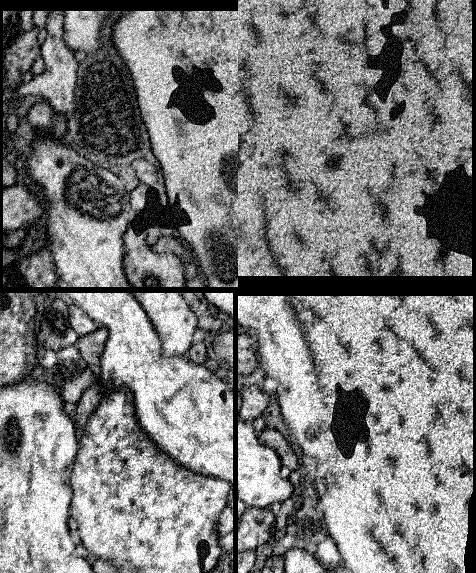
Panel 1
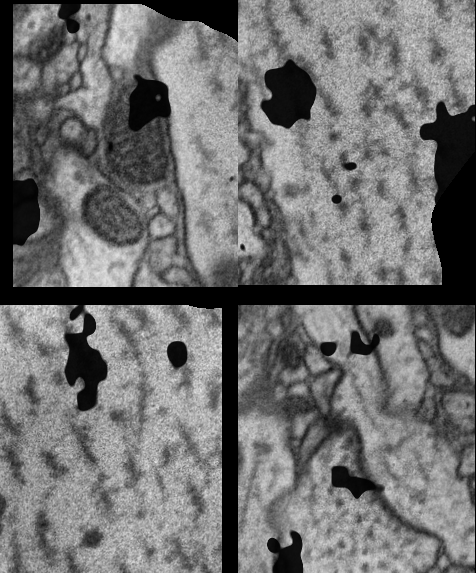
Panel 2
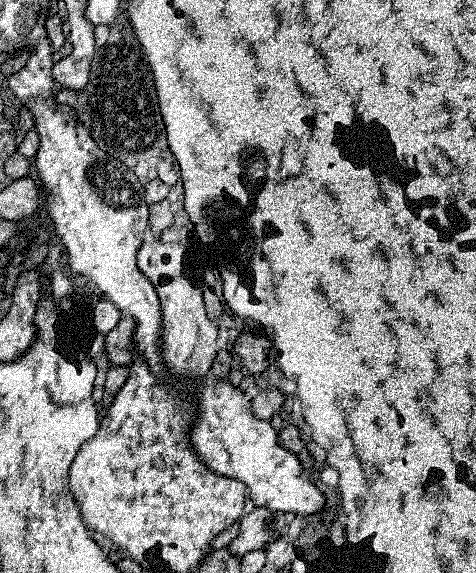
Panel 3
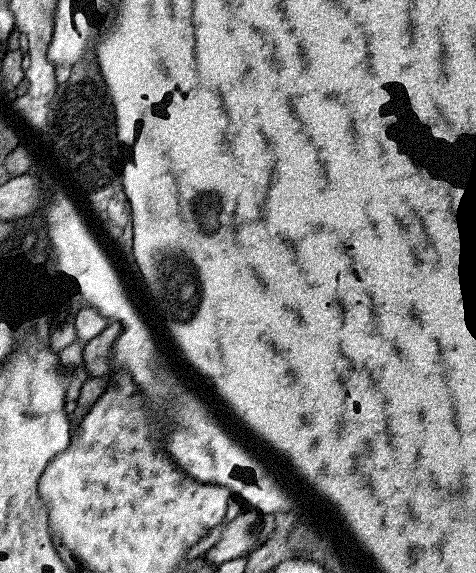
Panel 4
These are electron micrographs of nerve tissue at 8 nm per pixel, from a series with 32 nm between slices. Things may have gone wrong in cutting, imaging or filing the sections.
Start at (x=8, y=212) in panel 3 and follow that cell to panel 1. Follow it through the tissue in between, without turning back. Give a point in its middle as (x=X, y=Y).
(x=16, y=208)

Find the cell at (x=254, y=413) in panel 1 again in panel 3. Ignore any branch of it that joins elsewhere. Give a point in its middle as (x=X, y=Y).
(x=268, y=403)

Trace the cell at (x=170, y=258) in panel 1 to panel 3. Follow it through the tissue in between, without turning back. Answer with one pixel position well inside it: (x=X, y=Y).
(x=140, y=481)

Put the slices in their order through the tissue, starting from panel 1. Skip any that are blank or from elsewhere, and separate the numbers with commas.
1, 2, 4, 3

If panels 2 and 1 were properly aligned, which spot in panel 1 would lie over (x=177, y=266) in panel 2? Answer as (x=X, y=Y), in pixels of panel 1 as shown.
(x=163, y=236)

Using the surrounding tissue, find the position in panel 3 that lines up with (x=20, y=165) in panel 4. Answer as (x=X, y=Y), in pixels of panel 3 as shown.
(x=22, y=167)

